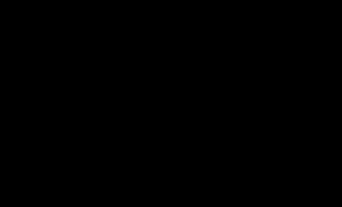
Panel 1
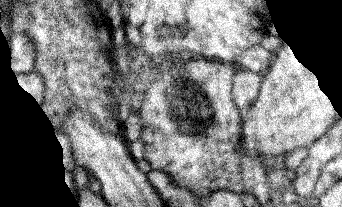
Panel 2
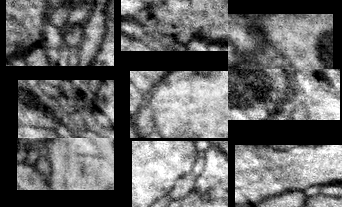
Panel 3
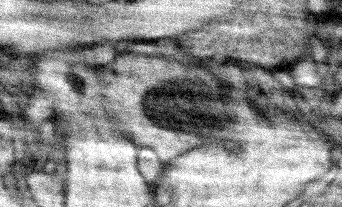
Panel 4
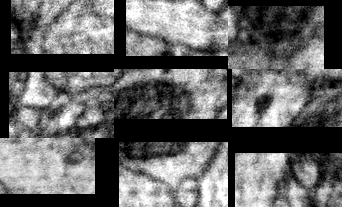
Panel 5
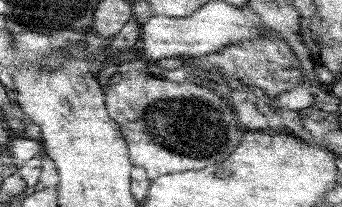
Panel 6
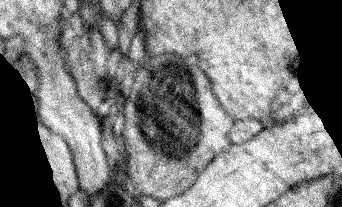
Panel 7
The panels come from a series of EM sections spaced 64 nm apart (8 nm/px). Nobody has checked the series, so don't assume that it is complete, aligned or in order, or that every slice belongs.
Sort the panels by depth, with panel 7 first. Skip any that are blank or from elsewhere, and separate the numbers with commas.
7, 6, 5, 4, 3, 2

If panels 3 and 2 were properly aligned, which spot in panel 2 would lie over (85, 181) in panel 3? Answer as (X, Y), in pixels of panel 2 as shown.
(294, 115)

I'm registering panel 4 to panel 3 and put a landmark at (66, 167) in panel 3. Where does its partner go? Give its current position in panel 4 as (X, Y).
(85, 179)

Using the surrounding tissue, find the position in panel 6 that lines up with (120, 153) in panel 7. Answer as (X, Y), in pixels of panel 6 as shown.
(168, 71)

